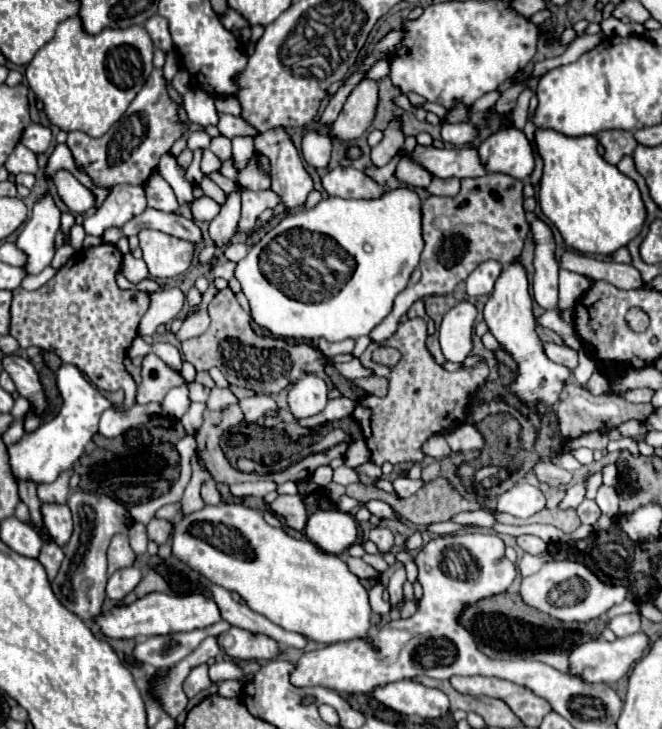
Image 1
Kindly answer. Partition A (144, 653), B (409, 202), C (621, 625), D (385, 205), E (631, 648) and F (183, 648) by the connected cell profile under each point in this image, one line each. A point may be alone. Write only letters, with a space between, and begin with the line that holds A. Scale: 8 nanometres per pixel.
A F
B D
C
E

